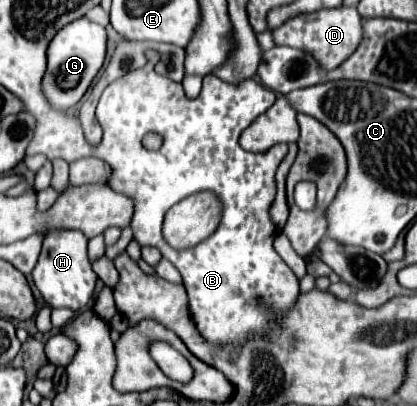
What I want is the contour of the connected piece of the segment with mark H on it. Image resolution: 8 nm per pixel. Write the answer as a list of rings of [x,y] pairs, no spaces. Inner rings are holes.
[[[50,230],[46,234],[40,258],[32,270],[32,280],[52,308],[70,308],[80,312],[90,302],[98,276],[90,266],[86,244],[88,238],[78,230]]]

